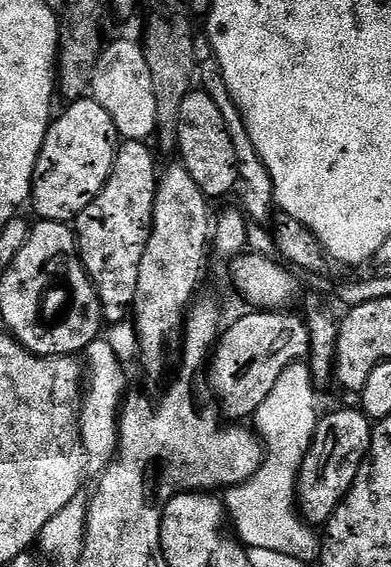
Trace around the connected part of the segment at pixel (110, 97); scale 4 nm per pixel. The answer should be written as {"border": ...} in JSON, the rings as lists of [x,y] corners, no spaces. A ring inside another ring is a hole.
{"border":[[[117,40],[114,44],[106,43],[101,49],[101,57],[95,66],[95,78],[91,89],[91,99],[107,114],[111,114],[111,122],[115,126],[118,137],[122,141],[148,141],[149,135],[157,132],[157,107],[155,106],[155,86],[151,82],[151,70],[147,66],[145,49],[140,43],[133,40]]]}

